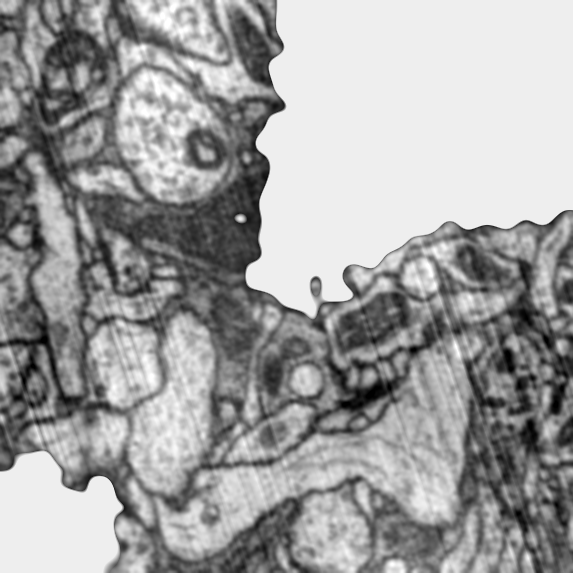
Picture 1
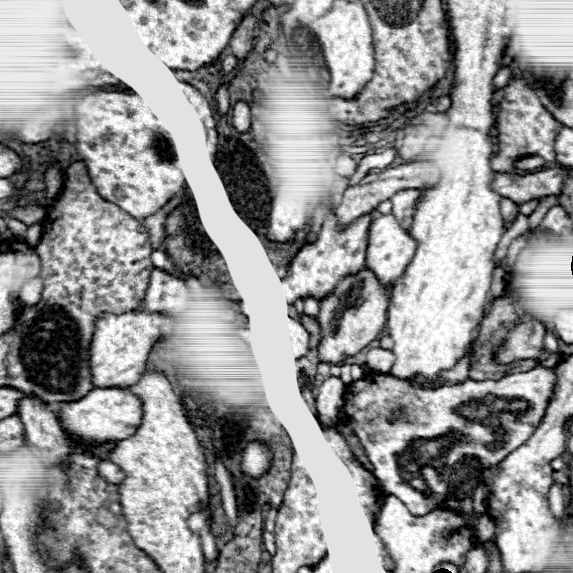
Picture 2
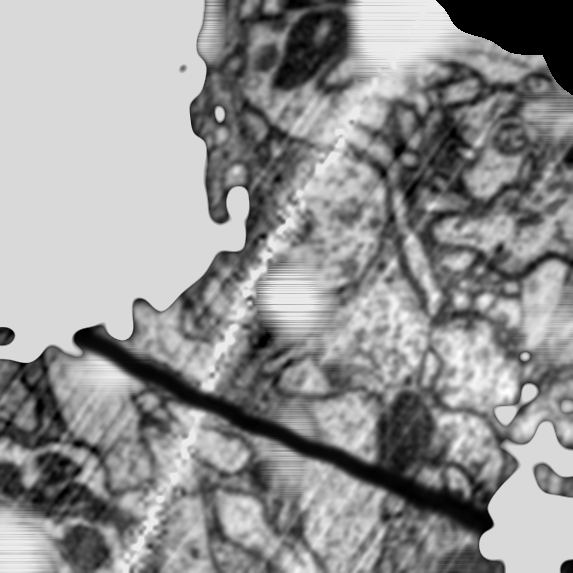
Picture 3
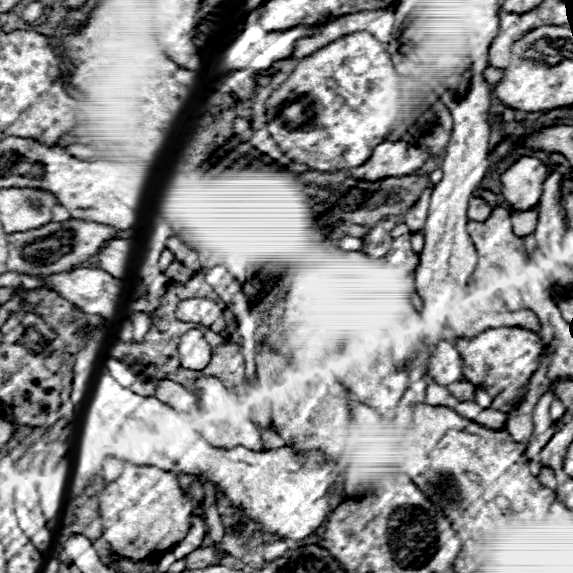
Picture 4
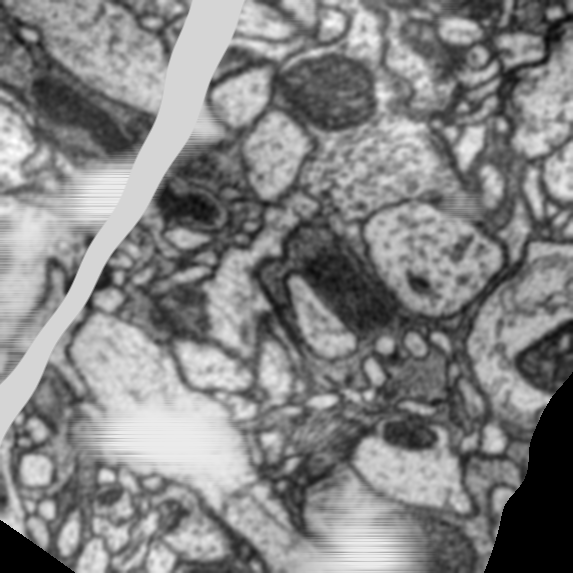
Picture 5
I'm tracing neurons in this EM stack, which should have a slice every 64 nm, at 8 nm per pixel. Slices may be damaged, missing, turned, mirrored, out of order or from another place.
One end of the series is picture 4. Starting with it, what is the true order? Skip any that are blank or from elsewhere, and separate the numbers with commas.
4, 1, 3, 2, 5

